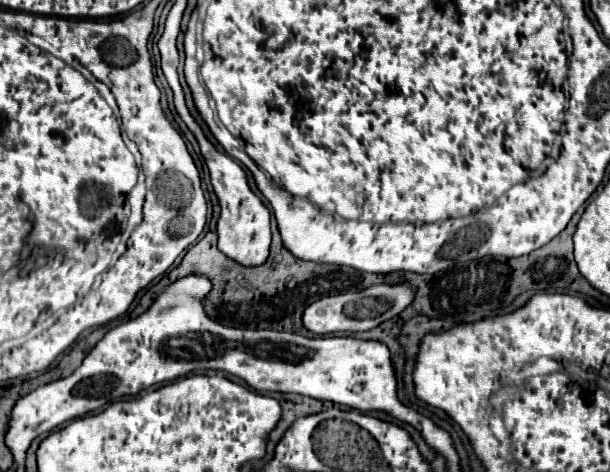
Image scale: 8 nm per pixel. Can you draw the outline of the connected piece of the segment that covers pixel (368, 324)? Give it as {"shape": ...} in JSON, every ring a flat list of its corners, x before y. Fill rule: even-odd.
{"shape":[[409,282,403,284,375,284,359,292,335,294,313,302,303,312,303,324,315,334,335,334,335,332,363,332,373,330,379,324,397,318,415,300,415,288]]}

